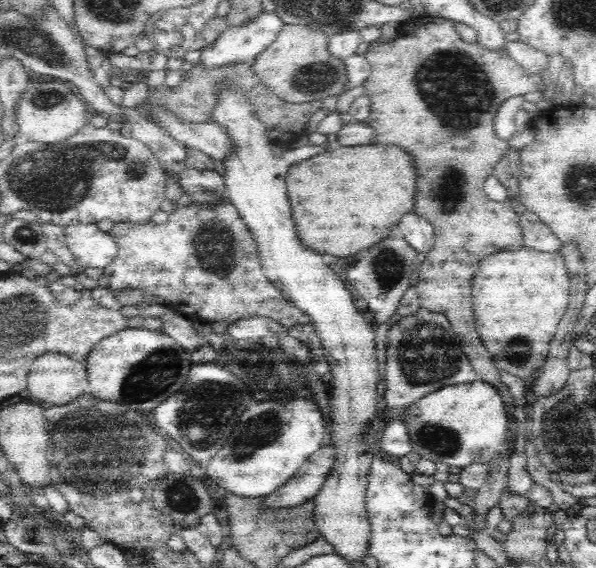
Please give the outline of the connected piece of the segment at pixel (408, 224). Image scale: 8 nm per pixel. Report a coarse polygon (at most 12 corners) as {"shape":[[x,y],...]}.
{"shape":[[416,212],[401,220],[398,236],[416,254],[433,250],[433,228]]}

